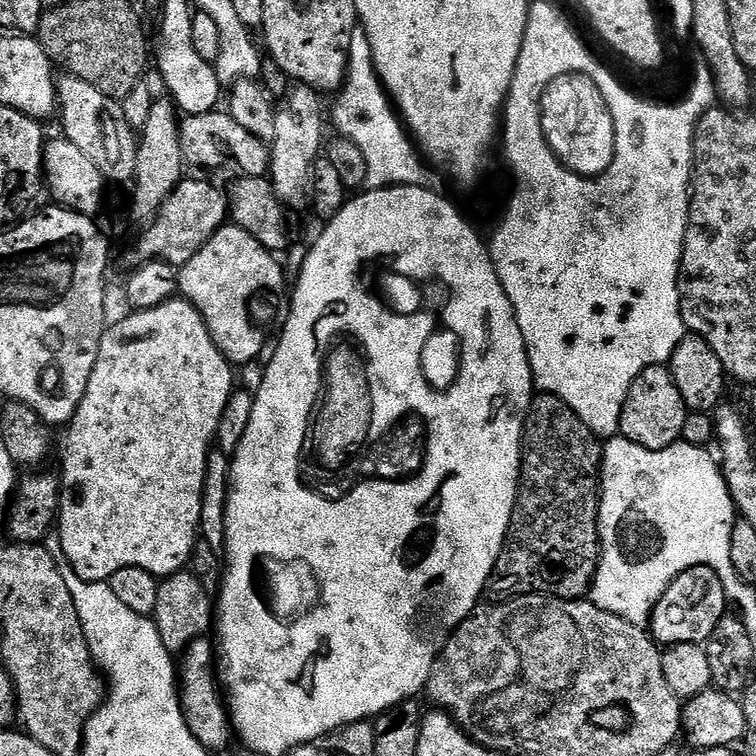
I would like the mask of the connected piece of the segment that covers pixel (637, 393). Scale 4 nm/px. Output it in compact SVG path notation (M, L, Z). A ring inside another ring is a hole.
M664 364L646 366L634 378L630 394L626 394L619 435L646 450L669 448L680 440L688 414L688 408L682 402L682 394L678 394L678 386L674 386L671 367Z

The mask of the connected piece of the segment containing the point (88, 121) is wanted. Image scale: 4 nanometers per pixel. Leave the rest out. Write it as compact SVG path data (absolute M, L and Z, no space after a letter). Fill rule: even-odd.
M61 75L56 85L56 95L58 97L58 121L64 127L62 132L63 139L74 142L94 166L103 174L105 181L112 182L117 180L118 183L127 185L132 177L136 175L136 146L138 143L137 133L132 133L132 128L128 125L128 120L124 117L124 112L120 109L122 106L119 99L112 99L102 94L101 90L95 89L93 85L84 82L82 78L72 75Z

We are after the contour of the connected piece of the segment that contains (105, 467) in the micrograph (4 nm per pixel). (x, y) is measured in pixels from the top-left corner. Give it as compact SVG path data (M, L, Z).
M173 298L150 310L133 311L128 315L132 316L118 321L113 328L111 325L105 331L98 350L98 362L94 362L94 370L86 386L86 394L74 414L72 423L67 425L68 437L64 440L64 476L62 475L58 509L60 548L68 559L67 567L70 571L78 574L78 578L90 582L106 582L111 576L118 574L118 570L126 570L126 566L138 566L157 578L173 576L175 572L185 571L189 567L192 551L200 535L202 494L208 453L213 451L222 410L226 410L226 402L234 391L233 365L229 364L227 358L218 350L218 346L210 338L202 314L198 314L198 310L190 301Z

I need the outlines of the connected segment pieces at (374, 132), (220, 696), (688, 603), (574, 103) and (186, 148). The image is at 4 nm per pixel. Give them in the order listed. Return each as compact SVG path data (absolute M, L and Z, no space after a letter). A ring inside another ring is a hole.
M363 30L353 32L350 38L348 73L344 75L343 85L336 98L332 116L330 112L331 127L333 124L343 139L358 146L366 165L366 184L369 189L391 188L398 184L426 188L433 183L433 169L422 159L417 145L380 83L380 75L372 61L368 35Z
M208 636L190 642L190 646L178 660L178 687L180 689L180 705L186 718L186 726L190 726L190 734L202 742L202 746L210 754L224 752L234 744L234 729L228 714L225 693L222 691L222 680L218 675L218 648L211 644Z
M688 568L652 607L650 635L661 646L704 644L710 638L710 634L714 634L714 626L718 626L728 607L728 597L724 595L722 582L713 568Z
M584 72L584 100L552 100L552 132L544 132L544 136L548 136L544 144L552 148L554 160L564 168L564 172L574 170L574 174L589 177L610 170L618 129L614 127L606 98L602 98L602 90L598 90L598 82L594 82L592 72ZM564 108L576 108L576 128L564 128ZM580 112L584 112L584 116L580 116Z
M213 110L197 116L185 115L180 120L180 145L185 161L200 168L220 168L223 164L232 163L234 167L241 168L244 176L262 176L270 168L269 145L254 138L250 130L238 126L238 122L234 122L234 118L224 110Z

